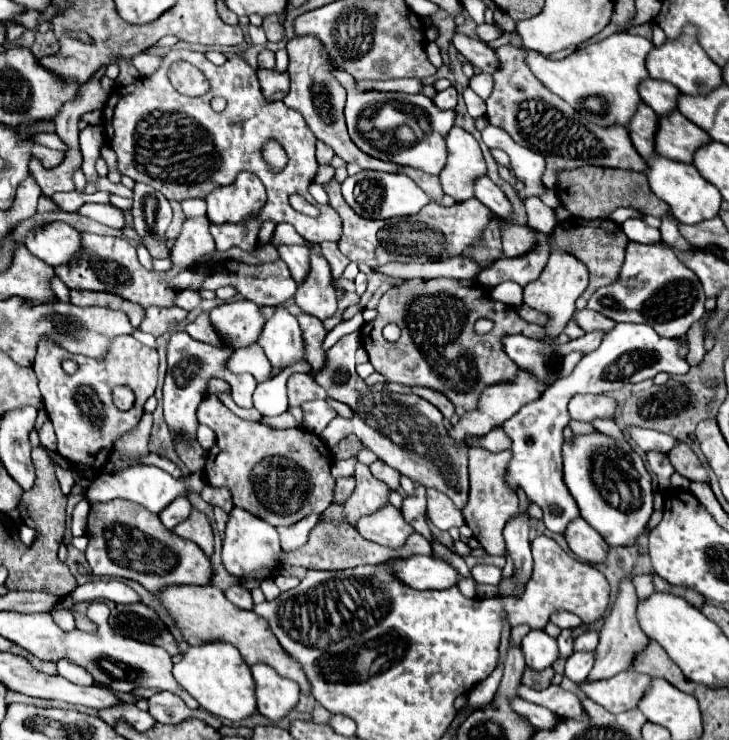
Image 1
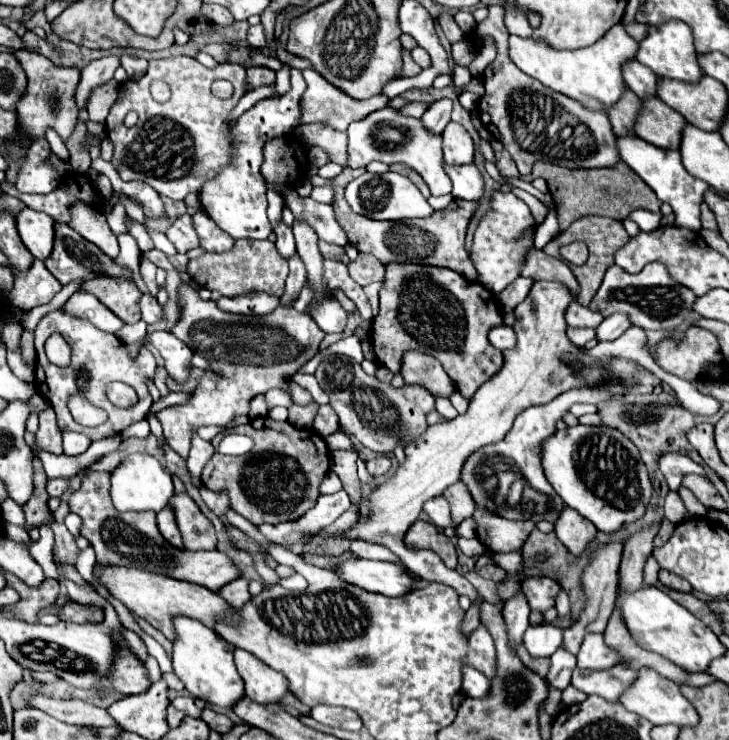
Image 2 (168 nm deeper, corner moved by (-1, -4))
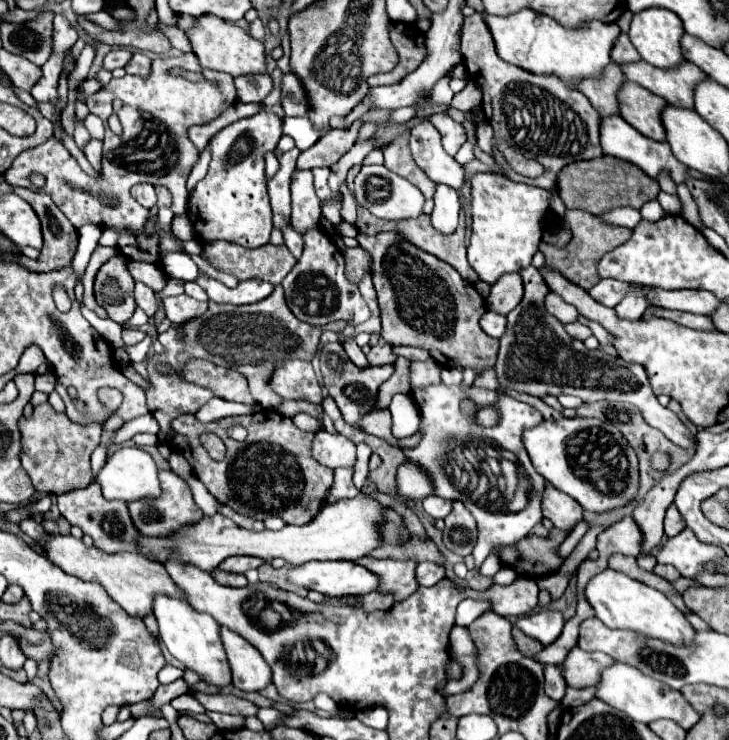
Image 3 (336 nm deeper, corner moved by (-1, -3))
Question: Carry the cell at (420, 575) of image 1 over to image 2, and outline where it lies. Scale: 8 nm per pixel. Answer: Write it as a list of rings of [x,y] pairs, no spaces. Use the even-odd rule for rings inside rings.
[[[344,560],[334,570],[336,576],[352,586],[366,592],[376,592],[384,596],[402,596],[410,592],[414,580],[402,570],[402,566],[376,560]]]

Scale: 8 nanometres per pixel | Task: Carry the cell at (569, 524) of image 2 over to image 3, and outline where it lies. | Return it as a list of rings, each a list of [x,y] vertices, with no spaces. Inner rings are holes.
[[[548,485],[544,493],[544,517],[548,517],[556,529],[570,533],[584,519],[584,509],[566,493]]]

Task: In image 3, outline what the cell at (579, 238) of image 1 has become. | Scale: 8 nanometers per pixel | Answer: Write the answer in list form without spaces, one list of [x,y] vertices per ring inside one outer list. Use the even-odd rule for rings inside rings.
[[[568,209],[566,215],[564,215],[564,221],[568,221],[568,227],[572,231],[572,241],[564,249],[548,245],[548,243],[540,243],[540,251],[544,253],[548,267],[558,269],[566,279],[570,279],[576,285],[580,285],[582,289],[590,291],[600,281],[600,275],[598,275],[598,261],[600,261],[600,257],[604,257],[614,247],[626,243],[628,237],[632,235],[632,231],[626,229],[626,227],[608,225],[600,217],[596,217],[596,215],[588,213],[588,211],[576,211],[576,209],[574,211]]]

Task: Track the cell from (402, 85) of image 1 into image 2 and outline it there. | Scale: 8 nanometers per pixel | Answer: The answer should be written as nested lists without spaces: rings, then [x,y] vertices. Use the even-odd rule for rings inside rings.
[[[306,68],[302,70],[304,74],[304,80],[308,84],[302,100],[300,100],[300,110],[302,110],[302,116],[300,116],[300,124],[308,124],[308,122],[328,122],[332,124],[336,130],[348,130],[348,124],[356,122],[358,118],[366,118],[370,112],[376,112],[380,108],[386,106],[388,98],[378,94],[378,96],[372,96],[368,100],[354,100],[350,96],[346,96],[342,90],[336,90],[330,82],[326,82],[320,74],[316,74],[316,70],[312,68]]]

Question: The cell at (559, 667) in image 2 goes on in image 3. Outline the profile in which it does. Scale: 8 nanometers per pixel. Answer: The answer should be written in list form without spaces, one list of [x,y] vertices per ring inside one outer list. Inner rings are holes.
[[[544,665],[544,675],[546,675],[546,693],[554,701],[560,701],[566,691],[566,681],[560,665]]]

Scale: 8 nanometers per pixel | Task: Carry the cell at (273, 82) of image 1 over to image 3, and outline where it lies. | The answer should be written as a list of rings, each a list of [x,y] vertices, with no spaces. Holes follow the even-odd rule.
[[[270,111],[244,117],[210,139],[212,161],[206,177],[188,201],[188,217],[200,243],[224,239],[244,247],[266,245],[272,231],[272,211],[264,179],[264,155],[274,151],[282,137],[284,121]]]

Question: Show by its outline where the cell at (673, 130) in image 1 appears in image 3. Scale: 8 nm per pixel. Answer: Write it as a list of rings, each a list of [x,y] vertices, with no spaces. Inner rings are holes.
[[[626,81],[618,93],[618,101],[624,121],[654,141],[666,141],[666,129],[662,125],[666,101],[662,97],[656,97],[648,89]]]

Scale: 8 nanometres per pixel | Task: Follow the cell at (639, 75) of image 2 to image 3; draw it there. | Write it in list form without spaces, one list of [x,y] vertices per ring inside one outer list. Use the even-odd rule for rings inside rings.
[[[622,33],[612,49],[612,61],[616,61],[618,65],[624,65],[624,63],[638,63],[642,61],[642,57],[638,55],[638,51],[634,49],[634,45],[630,43],[628,35]]]

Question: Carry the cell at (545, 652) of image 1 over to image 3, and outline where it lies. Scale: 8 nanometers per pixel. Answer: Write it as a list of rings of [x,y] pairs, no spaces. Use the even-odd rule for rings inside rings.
[[[540,611],[518,619],[516,627],[520,627],[528,637],[540,641],[542,645],[550,645],[560,637],[564,619],[560,611]]]

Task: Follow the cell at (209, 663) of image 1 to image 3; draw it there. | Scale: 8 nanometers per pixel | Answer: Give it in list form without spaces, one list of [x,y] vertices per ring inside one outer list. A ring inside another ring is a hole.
[[[160,595],[154,599],[154,617],[160,625],[160,639],[164,641],[172,657],[182,661],[186,669],[198,673],[198,677],[206,685],[216,685],[220,689],[232,685],[232,669],[228,665],[228,657],[220,639],[220,625],[212,617],[208,617],[208,613],[196,613],[192,605],[182,599]]]

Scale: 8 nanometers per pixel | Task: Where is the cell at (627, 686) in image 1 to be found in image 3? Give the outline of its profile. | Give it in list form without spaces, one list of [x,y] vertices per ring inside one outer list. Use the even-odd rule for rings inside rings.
[[[574,647],[568,653],[568,659],[562,663],[564,679],[570,687],[582,689],[582,687],[596,687],[600,683],[602,669],[614,665],[616,661],[604,653],[588,653],[580,647]]]

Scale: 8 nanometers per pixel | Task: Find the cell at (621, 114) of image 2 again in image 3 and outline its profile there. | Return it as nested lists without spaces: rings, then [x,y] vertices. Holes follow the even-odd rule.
[[[610,63],[608,69],[604,69],[604,77],[600,81],[580,81],[580,91],[590,99],[602,117],[612,117],[620,115],[616,95],[624,81],[626,77],[620,67],[616,63]]]

